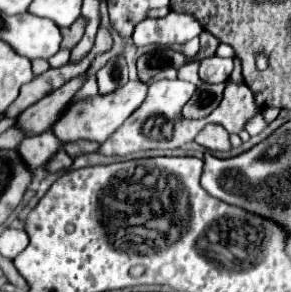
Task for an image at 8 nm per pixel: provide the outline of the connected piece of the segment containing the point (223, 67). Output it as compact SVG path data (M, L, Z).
M217 55L199 61L199 77L205 83L223 83L233 71L233 59L221 59Z

